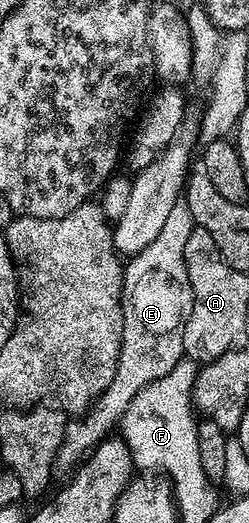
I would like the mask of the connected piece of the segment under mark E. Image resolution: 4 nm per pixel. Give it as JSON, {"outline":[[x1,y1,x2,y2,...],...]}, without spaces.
{"outline":[[186,200,173,202,157,238,126,261,123,270,123,329,117,372,95,403,78,418,68,419,65,438,57,450,59,468,65,469,76,457,81,460,118,425,129,402,149,382,164,376,184,357,185,322,193,306,193,290,185,270,185,242,196,227]]}

